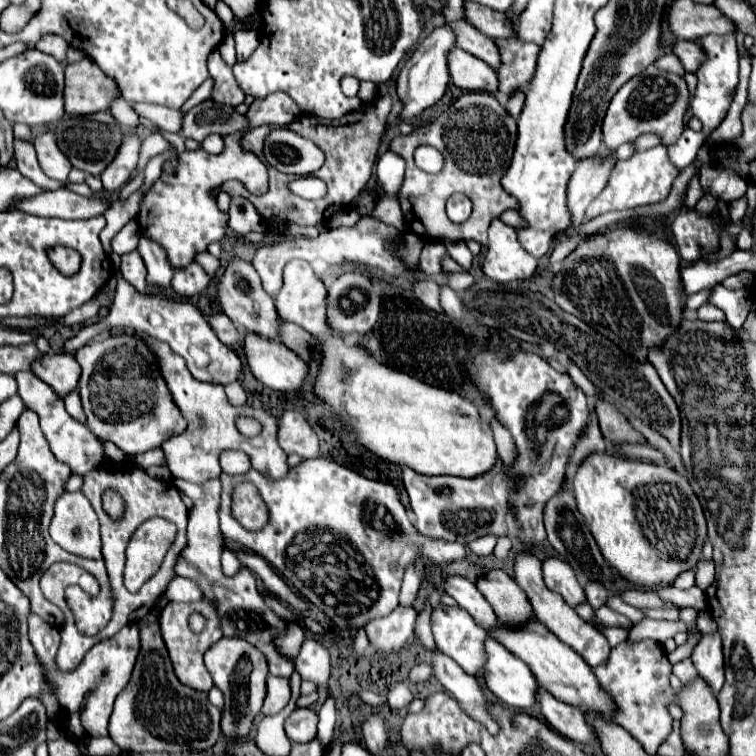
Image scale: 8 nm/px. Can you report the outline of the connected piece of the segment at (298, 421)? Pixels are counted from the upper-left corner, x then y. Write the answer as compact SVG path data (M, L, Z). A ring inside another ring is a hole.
M285 411L279 417L279 447L291 455L297 453L301 459L313 459L319 455L319 439L317 433L311 429L303 413L299 411Z

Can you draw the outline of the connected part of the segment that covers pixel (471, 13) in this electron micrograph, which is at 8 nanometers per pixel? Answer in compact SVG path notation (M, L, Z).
M471 1L463 3L463 11L465 11L465 21L491 39L497 39L497 37L507 39L507 37L515 35L513 25L505 17L505 13L493 11L489 7L483 7L483 5L471 3Z

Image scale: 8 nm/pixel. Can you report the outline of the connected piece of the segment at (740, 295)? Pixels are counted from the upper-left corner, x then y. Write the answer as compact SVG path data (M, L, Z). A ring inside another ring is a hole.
M717 285L709 295L709 303L719 307L727 315L727 323L739 331L743 329L743 323L751 311L751 293L747 289L729 291L723 285Z

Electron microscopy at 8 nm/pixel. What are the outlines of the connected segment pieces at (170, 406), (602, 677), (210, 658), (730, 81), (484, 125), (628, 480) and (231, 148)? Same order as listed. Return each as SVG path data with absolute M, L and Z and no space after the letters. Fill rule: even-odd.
M137 333L107 335L75 351L81 365L79 395L87 415L87 427L99 437L115 443L127 455L139 455L161 447L169 437L185 431L187 421L175 405L161 375L157 355ZM143 385L149 385L145 391Z
M645 639L637 645L621 643L615 649L611 649L609 665L593 669L593 673L601 689L607 691L615 703L613 721L625 727L631 733L631 737L641 743L647 755L657 755L659 747L671 735L673 717L669 715L669 705L675 701L669 683L673 669L665 651L661 649L661 643L651 639Z
M223 637L205 653L205 665L213 677L215 687L219 687L225 695L221 729L227 741L229 743L245 741L251 733L251 725L255 717L261 713L261 705L265 699L265 679L267 679L269 669L267 669L267 661L263 653L257 647L249 645L247 641Z
M727 33L727 35L705 35L705 37L699 37L697 39L697 45L705 51L705 57L707 59L703 61L703 65L697 71L699 83L697 83L695 99L691 103L691 111L693 111L693 115L697 119L701 119L703 131L701 133L683 133L681 139L677 141L677 145L667 149L669 151L669 159L679 169L687 167L695 159L695 155L703 147L705 139L721 125L721 121L725 119L725 115L727 115L727 111L731 107L733 95L737 91L737 85L739 85L739 53L737 53L735 33ZM687 145L691 145L691 147L687 147Z
M487 91L465 93L453 105L455 109L447 111L447 115L439 115L433 123L413 131L411 135L407 137L399 135L391 141L389 149L401 155L407 163L403 185L397 191L397 201L401 205L405 223L419 237L425 237L431 241L473 239L481 245L487 245L487 229L489 229L491 219L499 217L505 209L517 209L517 201L513 201L513 197L509 197L501 189L501 183L499 183L513 155L513 147L517 139L517 123L515 119L507 115L505 107L497 101L497 97ZM445 131L447 131L447 139L445 139ZM419 145L433 145L439 151L443 151L447 159L445 171L437 175L419 171L413 163L413 151ZM453 191L465 193L473 203L473 213L463 223L453 223L445 213L445 203L453 195Z
M595 453L577 469L573 493L603 557L635 587L667 587L701 559L707 523L695 491L679 471Z
M243 131L223 135L225 147L223 147L223 151L219 155L211 155L211 153L207 153L203 149L199 149L199 151L183 151L177 157L175 173L161 173L161 177L143 195L143 199L154 199L153 201L156 204L153 206L153 210L149 211L149 206L142 208L141 203L137 216L141 232L147 233L153 241L157 241L157 243L161 243L165 247L167 257L169 257L173 267L187 267L193 261L195 253L205 251L211 241L219 241L225 235L227 215L217 207L217 199L211 195L211 191L215 187L223 185L229 179L237 179L237 181L241 181L251 194L261 196L263 193L267 193L267 167L257 159L257 155L253 155L251 151L241 147L241 137L243 137Z

